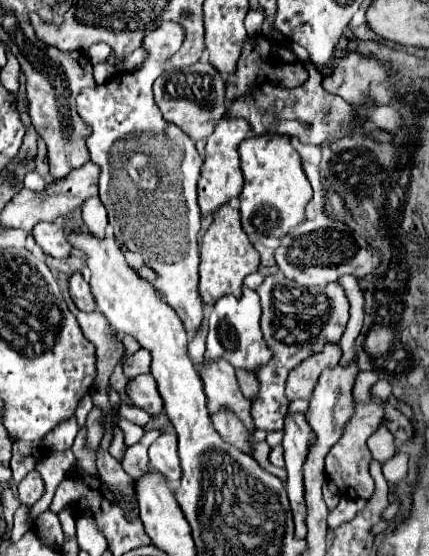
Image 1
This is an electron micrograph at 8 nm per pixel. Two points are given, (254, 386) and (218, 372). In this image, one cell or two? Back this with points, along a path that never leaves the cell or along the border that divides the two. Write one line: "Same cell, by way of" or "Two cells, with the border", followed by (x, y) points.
Two cells, with the border (235, 370), (242, 393), (252, 402)

